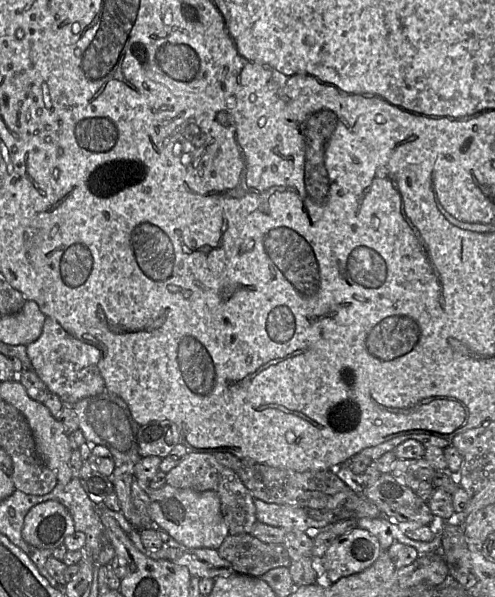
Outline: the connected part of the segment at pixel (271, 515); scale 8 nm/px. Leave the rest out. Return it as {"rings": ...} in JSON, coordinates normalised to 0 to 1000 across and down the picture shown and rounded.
{"rings":[[[513,834],[517,868],[521,874],[570,883],[574,886],[600,886],[616,891],[622,884],[653,886],[669,874],[638,871],[616,861],[614,854],[578,844],[539,843]]]}

